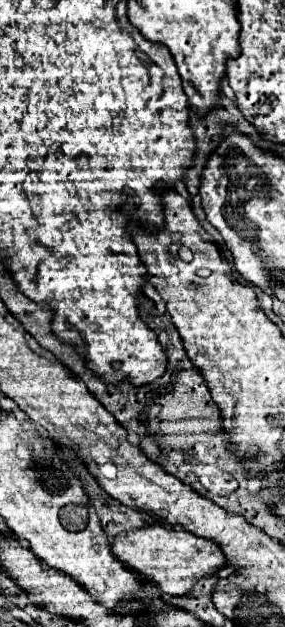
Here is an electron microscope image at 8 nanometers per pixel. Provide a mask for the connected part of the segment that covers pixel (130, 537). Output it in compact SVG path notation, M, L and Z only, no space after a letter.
M147 524L139 530L121 532L113 538L111 550L117 560L139 574L143 582L157 584L161 594L167 596L181 596L189 592L197 584L197 580L219 574L219 570L225 568L225 556L221 548L211 540L199 538L187 530L173 530L163 524Z

